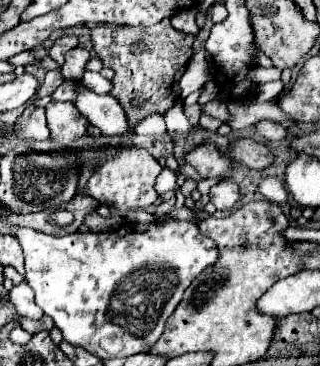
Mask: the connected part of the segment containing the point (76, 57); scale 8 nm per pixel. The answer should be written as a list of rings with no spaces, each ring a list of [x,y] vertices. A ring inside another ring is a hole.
[[[73,47],[65,55],[65,65],[63,65],[63,75],[73,75],[73,77],[83,77],[85,65],[89,63],[91,53],[83,47]]]

